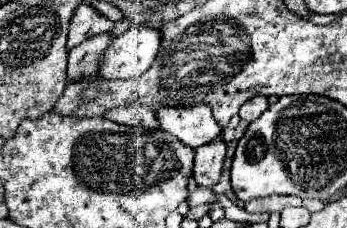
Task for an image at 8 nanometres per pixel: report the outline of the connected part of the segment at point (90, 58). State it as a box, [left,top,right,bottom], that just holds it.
[68,34,116,82]

